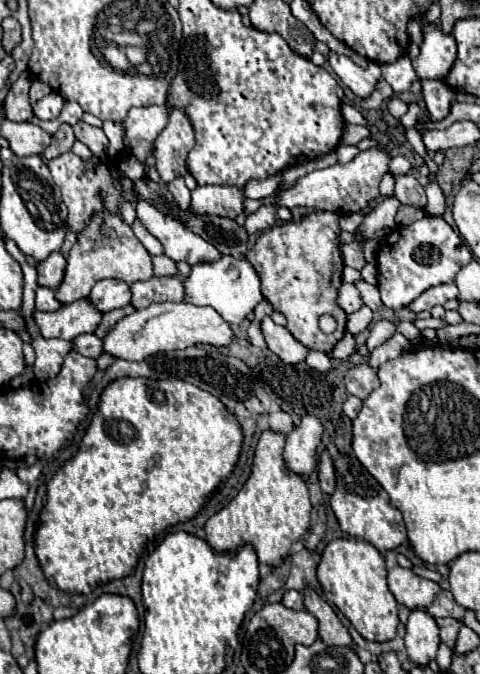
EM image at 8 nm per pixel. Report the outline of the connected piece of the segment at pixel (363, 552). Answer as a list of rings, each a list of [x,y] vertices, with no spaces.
[[[333,539],[321,553],[317,577],[327,601],[333,603],[367,641],[389,641],[397,631],[397,601],[387,589],[387,567],[381,553],[361,539]]]

